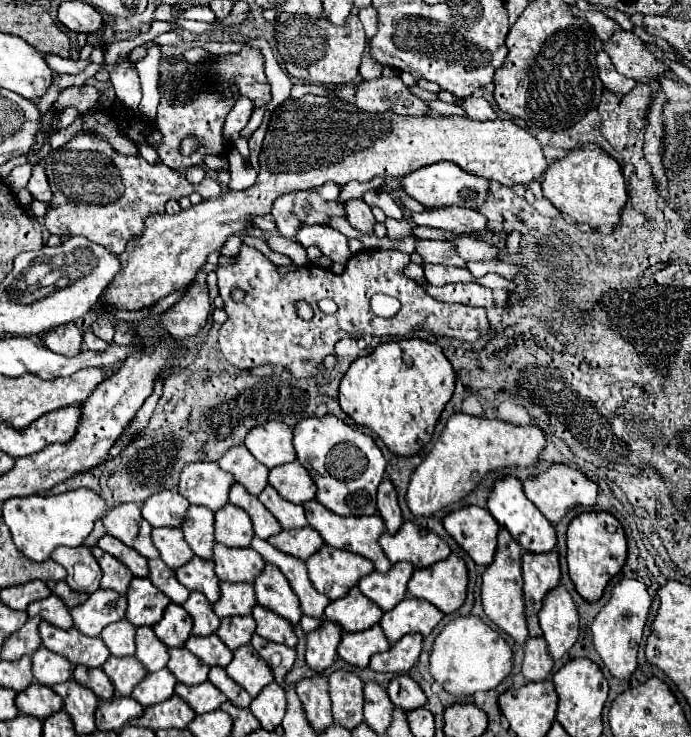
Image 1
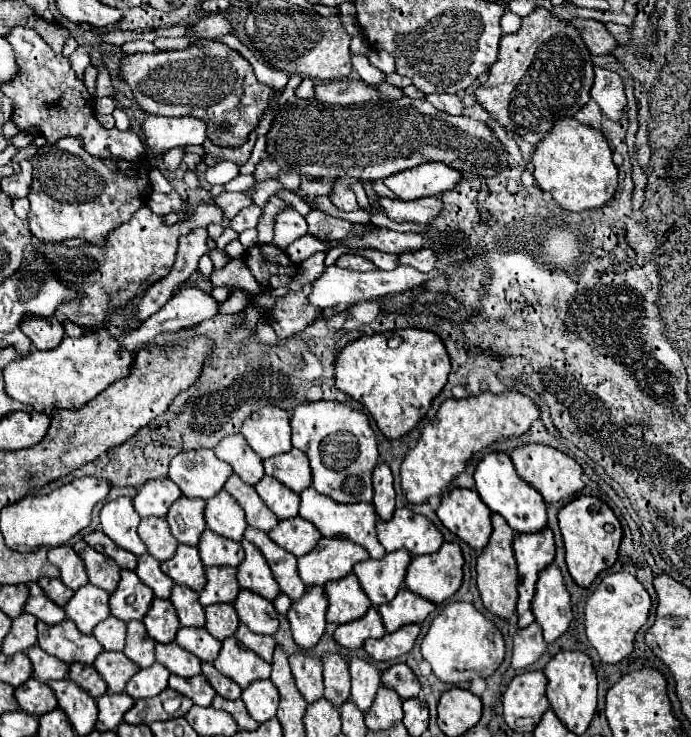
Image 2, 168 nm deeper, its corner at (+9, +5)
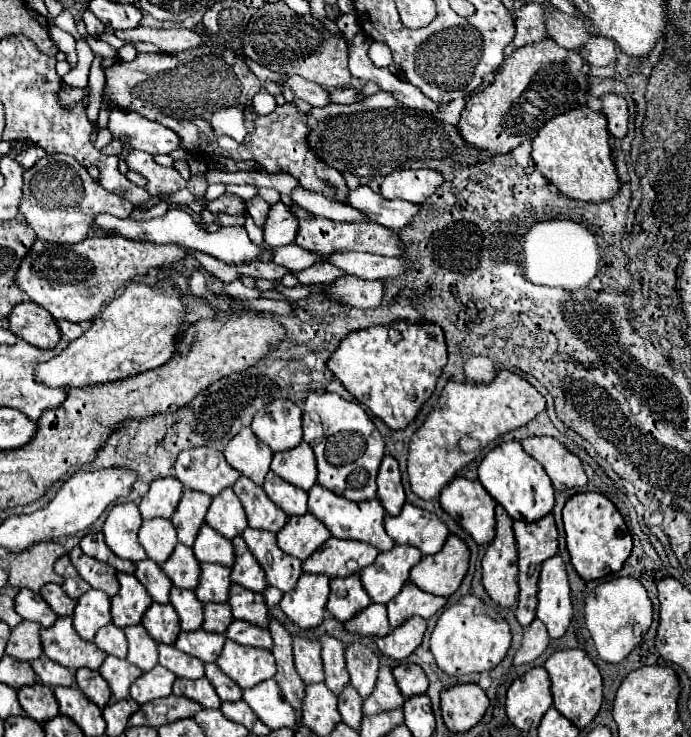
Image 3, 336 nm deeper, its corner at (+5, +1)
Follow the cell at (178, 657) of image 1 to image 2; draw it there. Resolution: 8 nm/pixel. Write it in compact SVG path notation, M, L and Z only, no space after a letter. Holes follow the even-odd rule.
M156 644L156 662L166 666L172 674L190 678L200 674L200 660L194 654L188 654L184 648L172 644Z

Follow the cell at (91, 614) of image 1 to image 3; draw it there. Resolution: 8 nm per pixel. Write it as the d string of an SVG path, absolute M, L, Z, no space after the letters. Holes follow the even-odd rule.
M88 590L78 598L74 616L74 628L80 638L94 640L98 628L110 624L110 598L102 590Z

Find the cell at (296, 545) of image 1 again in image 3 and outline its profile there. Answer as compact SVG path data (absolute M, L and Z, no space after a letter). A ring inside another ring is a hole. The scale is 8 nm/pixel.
M312 514L290 516L284 528L278 532L278 546L290 556L306 560L330 536L332 534L328 532L328 528Z

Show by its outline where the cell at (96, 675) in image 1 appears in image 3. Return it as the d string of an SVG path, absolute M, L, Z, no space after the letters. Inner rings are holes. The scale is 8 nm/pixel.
M80 668L76 672L76 684L98 708L104 708L110 702L110 698L112 698L106 680L96 670Z

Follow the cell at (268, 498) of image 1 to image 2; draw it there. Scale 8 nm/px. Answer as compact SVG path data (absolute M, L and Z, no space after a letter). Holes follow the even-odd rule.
M264 476L254 488L258 496L262 498L262 502L266 502L266 506L276 514L278 520L288 520L288 518L298 516L300 496L288 490L284 484L276 482L270 476Z

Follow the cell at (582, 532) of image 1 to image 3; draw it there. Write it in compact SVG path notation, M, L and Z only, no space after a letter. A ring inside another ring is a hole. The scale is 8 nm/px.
M600 492L574 494L564 506L564 530L572 566L584 580L596 580L606 576L606 572L616 572L622 568L632 552L632 536L626 522L614 502L610 502Z

